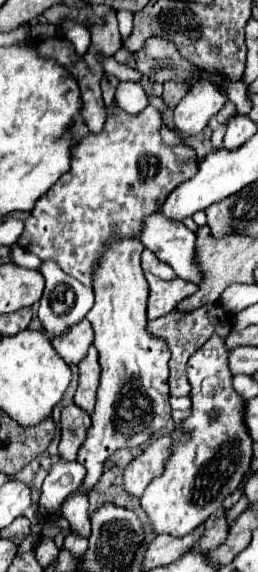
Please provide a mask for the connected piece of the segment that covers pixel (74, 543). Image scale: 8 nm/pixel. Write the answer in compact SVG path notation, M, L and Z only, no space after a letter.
M68 536L66 540L64 540L64 548L68 548L70 552L74 552L76 556L82 556L84 552L86 552L86 548L88 548L88 538L84 538L84 536Z

